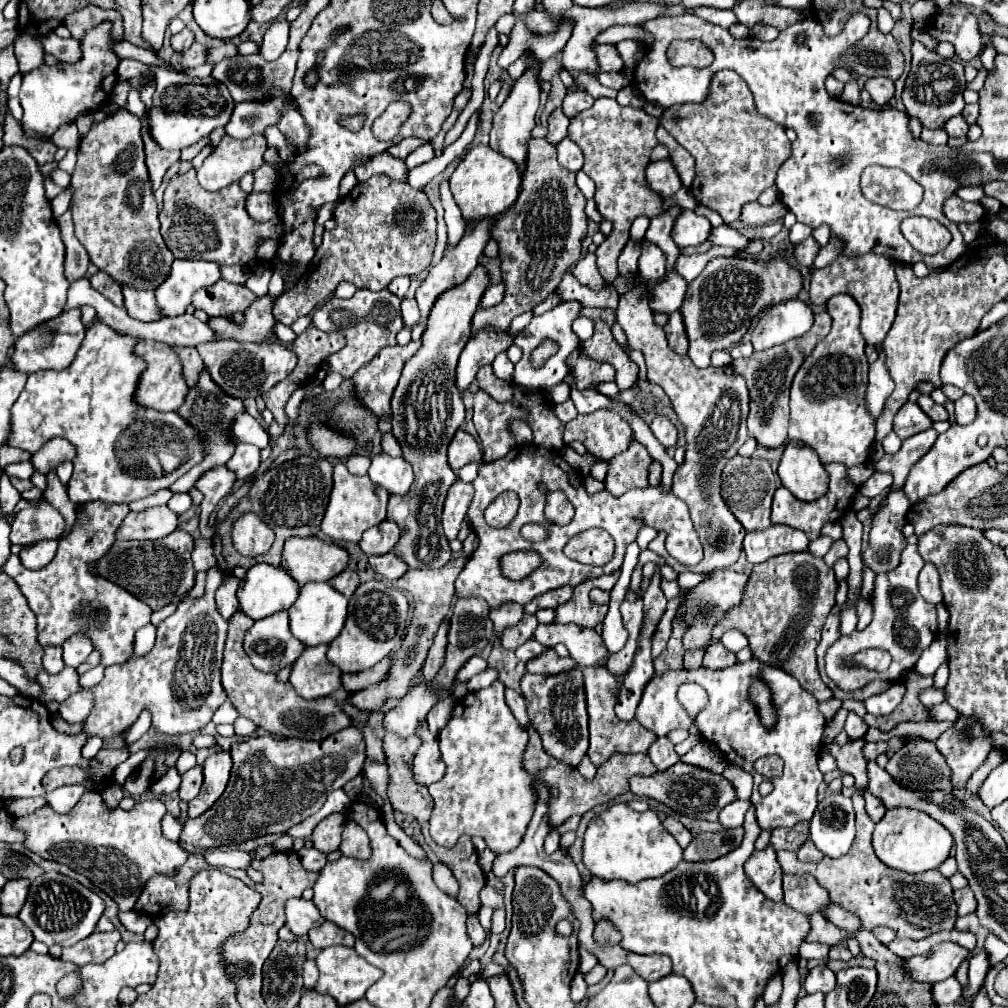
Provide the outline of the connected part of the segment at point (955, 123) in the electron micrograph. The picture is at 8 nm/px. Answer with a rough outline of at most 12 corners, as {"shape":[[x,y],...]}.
{"shape":[[964,116],[946,122],[948,136],[966,136],[968,124]]}

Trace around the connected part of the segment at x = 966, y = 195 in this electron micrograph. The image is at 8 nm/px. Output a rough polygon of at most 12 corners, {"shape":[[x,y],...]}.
{"shape":[[982,186],[958,188],[956,196],[978,202],[984,196]]}

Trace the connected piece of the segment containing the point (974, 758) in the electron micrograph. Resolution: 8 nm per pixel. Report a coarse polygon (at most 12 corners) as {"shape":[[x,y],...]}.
{"shape":[[960,716],[936,740],[952,772],[966,790],[992,748],[974,718]]}

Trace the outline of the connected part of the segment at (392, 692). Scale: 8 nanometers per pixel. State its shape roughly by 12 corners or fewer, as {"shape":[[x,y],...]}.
{"shape":[[464,568],[410,570],[396,586],[414,598],[412,624],[390,678],[348,698],[362,710],[410,690]]}

